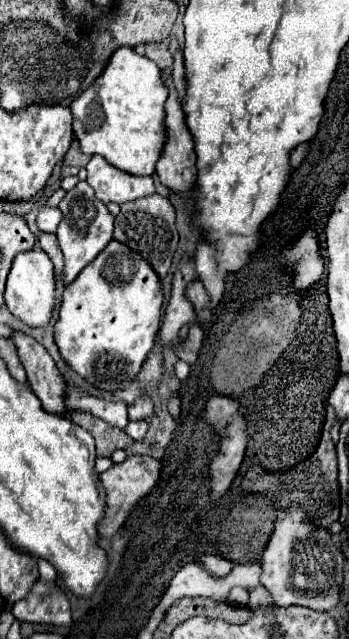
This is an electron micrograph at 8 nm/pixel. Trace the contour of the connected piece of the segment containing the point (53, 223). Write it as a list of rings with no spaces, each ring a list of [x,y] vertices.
[[[42,207],[38,213],[38,229],[44,233],[56,233],[56,227],[62,219],[62,211],[60,209],[52,209],[52,207]]]

